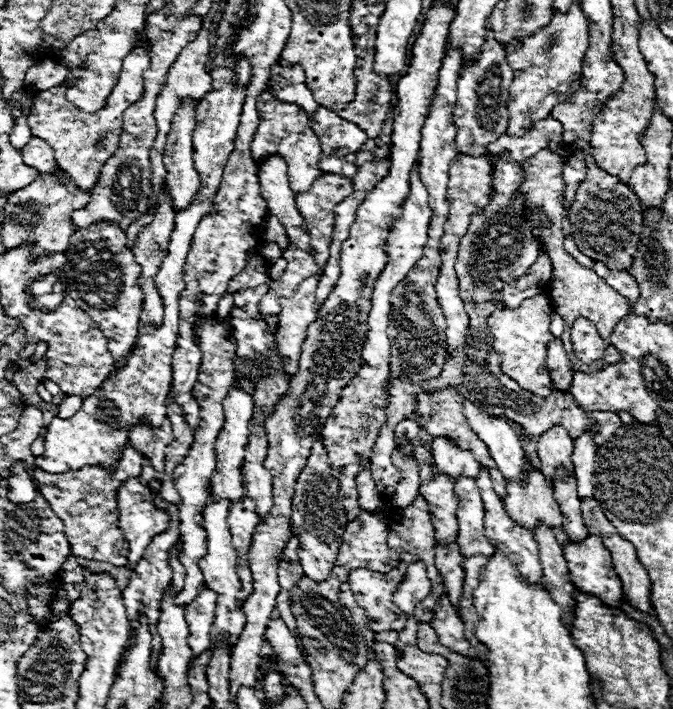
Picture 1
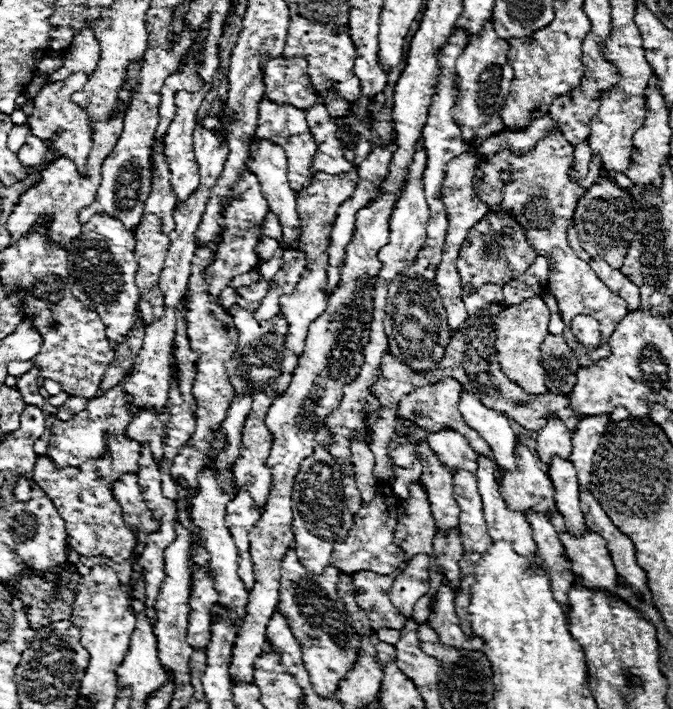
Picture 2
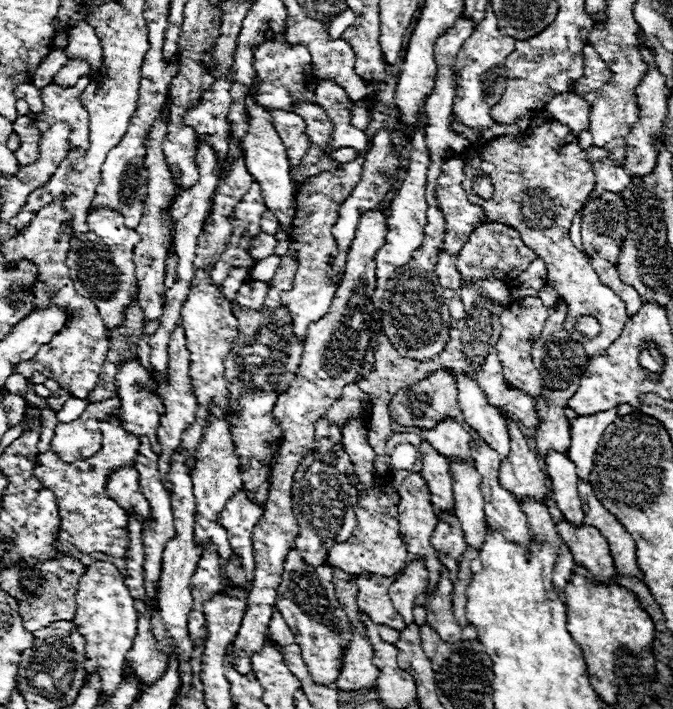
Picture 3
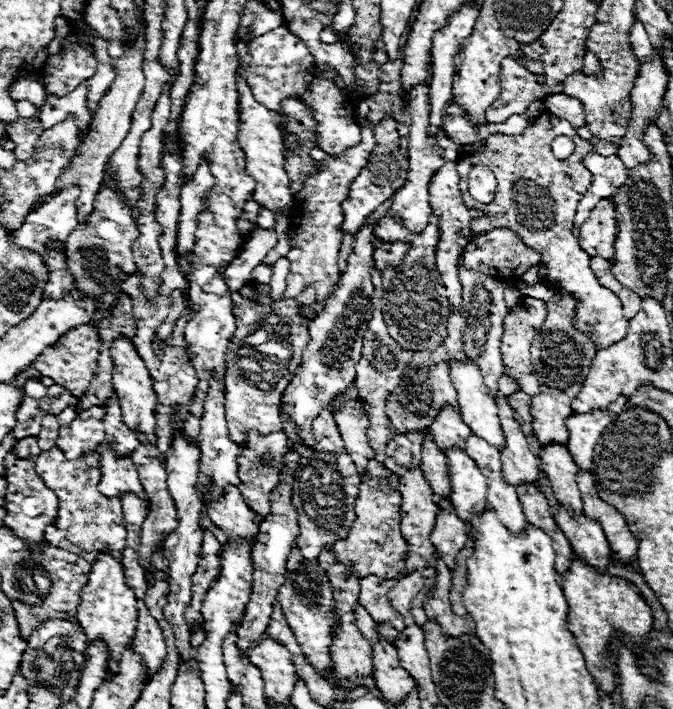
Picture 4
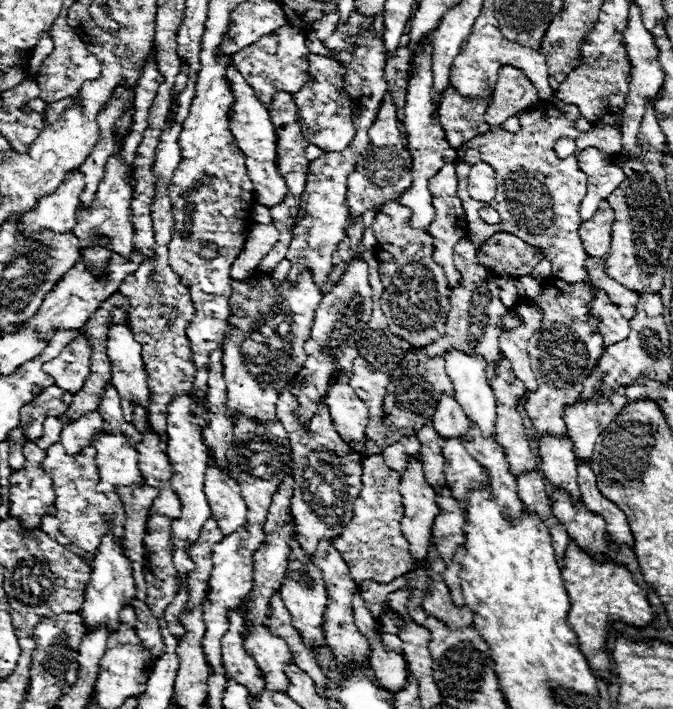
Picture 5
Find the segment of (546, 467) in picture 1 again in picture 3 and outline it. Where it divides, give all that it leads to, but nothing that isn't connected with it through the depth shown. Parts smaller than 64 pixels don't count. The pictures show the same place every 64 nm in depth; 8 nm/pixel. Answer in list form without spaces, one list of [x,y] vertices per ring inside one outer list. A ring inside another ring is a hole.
[[[558,300],[556,306],[548,308],[548,314],[550,314],[548,324],[544,326],[540,340],[536,340],[536,344],[532,346],[532,360],[536,368],[540,368],[542,384],[544,384],[544,392],[536,396],[536,414],[540,416],[540,424],[536,426],[536,444],[542,458],[546,456],[548,450],[566,454],[570,448],[570,426],[568,426],[568,418],[564,416],[564,408],[568,406],[568,400],[574,396],[576,388],[580,386],[582,372],[576,370],[584,370],[584,366],[590,360],[588,354],[584,352],[584,346],[580,342],[578,344],[572,342],[570,332],[566,332],[564,328],[566,314],[568,314],[568,306],[564,304],[564,300]]]

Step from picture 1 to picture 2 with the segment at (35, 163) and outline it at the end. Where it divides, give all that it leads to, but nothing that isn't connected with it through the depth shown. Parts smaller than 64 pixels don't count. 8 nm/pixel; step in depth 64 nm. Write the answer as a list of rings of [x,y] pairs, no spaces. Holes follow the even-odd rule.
[[[28,132],[26,136],[26,144],[18,150],[18,156],[20,156],[20,164],[24,164],[26,168],[34,168],[34,166],[40,166],[44,162],[44,154],[46,154],[46,144],[44,140],[32,136],[32,132]]]

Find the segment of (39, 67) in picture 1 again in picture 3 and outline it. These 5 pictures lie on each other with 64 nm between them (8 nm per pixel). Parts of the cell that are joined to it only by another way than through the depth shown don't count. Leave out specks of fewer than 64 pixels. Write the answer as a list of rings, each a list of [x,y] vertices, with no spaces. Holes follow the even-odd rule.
[[[86,22],[76,24],[69,32],[68,45],[64,49],[67,58],[86,58],[92,66],[92,72],[96,72],[100,60],[102,60],[102,46],[96,38],[92,26]]]

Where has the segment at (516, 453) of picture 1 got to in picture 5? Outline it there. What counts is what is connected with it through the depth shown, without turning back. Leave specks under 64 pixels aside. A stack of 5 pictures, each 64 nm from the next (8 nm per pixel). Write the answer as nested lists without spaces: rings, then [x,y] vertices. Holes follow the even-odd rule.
[[[450,348],[446,352],[446,372],[454,384],[454,396],[462,406],[464,414],[484,432],[484,436],[494,438],[494,422],[496,422],[496,398],[486,378],[486,360],[476,352],[464,352]]]

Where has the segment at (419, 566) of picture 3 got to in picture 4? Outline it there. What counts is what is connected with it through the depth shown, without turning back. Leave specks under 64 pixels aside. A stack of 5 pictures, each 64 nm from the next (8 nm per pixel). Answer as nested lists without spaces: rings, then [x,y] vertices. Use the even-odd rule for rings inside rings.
[[[412,572],[404,576],[390,592],[388,600],[390,604],[404,616],[406,624],[412,624],[412,614],[410,614],[410,602],[416,596],[416,592],[422,590],[422,576],[418,572]]]

